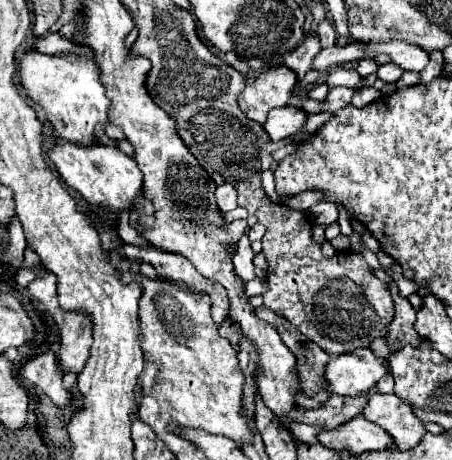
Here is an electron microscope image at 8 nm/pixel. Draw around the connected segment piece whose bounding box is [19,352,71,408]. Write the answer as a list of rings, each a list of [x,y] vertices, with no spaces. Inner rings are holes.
[[[53,352],[33,356],[29,362],[25,362],[19,374],[45,392],[59,408],[71,406],[71,392],[63,388],[63,374],[57,368],[57,358]]]

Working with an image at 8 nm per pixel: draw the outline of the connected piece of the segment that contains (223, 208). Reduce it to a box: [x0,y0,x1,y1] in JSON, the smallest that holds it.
[215,184,237,214]

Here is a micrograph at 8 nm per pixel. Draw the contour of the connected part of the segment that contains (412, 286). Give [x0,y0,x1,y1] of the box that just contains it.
[393,274,419,298]

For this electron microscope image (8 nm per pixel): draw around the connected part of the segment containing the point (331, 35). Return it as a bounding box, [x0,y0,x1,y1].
[315,20,337,48]

